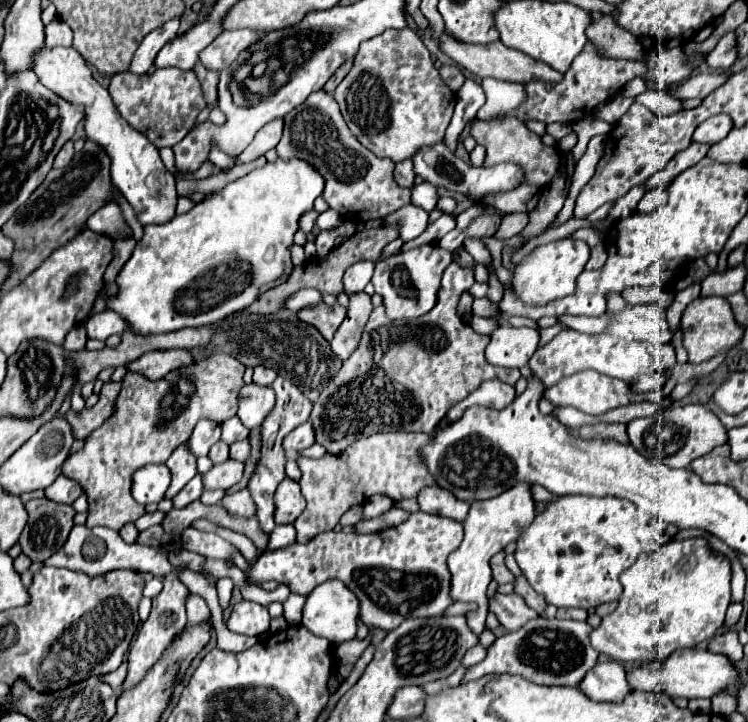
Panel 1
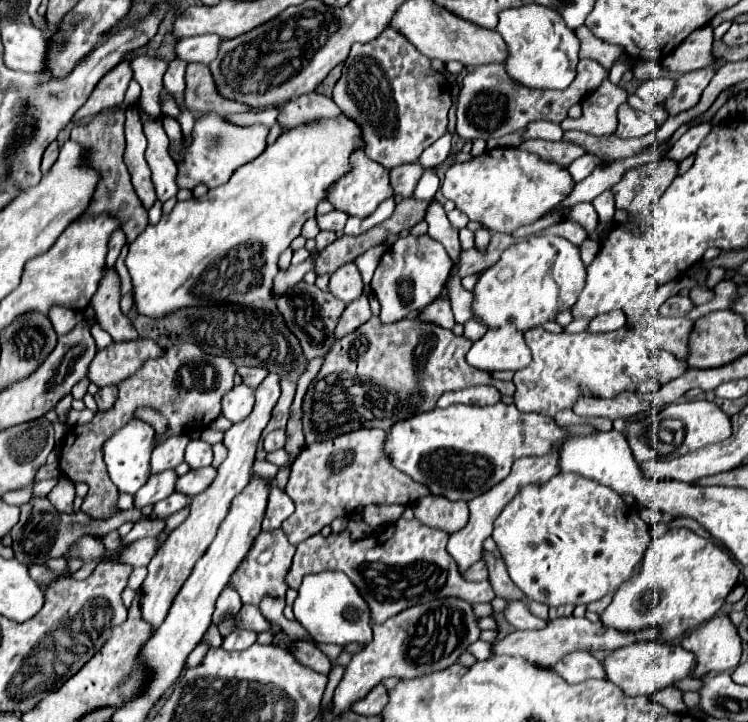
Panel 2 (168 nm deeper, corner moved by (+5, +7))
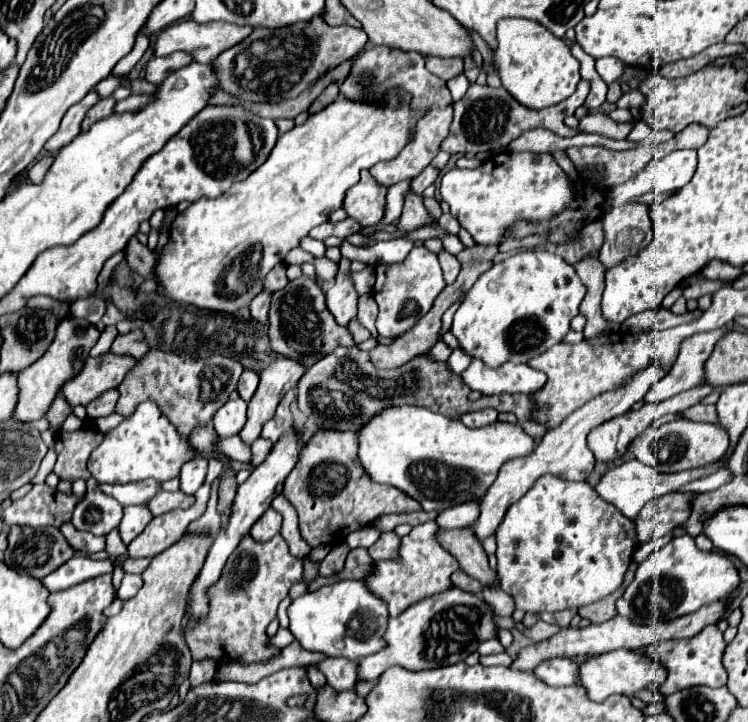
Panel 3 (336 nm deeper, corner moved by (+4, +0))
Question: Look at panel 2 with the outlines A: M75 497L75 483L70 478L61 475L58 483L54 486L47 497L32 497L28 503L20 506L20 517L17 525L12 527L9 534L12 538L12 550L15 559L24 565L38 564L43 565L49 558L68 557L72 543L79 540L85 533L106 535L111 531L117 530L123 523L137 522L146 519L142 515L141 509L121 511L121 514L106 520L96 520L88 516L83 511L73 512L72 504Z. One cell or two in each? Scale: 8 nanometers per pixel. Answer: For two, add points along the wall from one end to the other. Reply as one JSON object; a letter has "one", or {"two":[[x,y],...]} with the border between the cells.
{"A":{"two":[[47,497],[49,502],[60,511],[73,512]]}}

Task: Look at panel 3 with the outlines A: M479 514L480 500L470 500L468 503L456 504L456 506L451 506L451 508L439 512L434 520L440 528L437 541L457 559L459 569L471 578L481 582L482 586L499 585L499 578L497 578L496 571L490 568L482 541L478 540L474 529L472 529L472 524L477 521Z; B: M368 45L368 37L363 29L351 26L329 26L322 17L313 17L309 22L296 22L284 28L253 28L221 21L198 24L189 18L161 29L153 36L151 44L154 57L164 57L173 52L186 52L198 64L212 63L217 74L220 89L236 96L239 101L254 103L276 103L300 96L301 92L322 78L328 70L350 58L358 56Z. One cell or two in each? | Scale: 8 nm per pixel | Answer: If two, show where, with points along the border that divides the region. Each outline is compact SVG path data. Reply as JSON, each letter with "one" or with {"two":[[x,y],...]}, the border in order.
{"A":{"two":[[471,528],[455,529],[440,529]]},"B":{"two":[[253,28],[245,37],[225,49],[212,63]]}}

